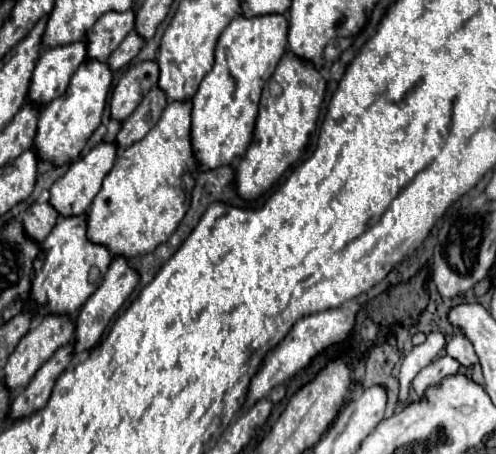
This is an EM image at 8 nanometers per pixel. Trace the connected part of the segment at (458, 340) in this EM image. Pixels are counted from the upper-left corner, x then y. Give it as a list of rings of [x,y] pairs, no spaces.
[[[455,335],[447,347],[445,347],[447,355],[451,355],[453,359],[457,359],[465,369],[471,369],[475,363],[479,363],[475,351],[473,351],[473,345],[463,337],[463,335]]]

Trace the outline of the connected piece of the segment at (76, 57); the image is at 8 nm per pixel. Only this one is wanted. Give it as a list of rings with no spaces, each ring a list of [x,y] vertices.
[[[83,39],[79,43],[69,43],[63,47],[43,49],[35,65],[29,87],[31,101],[47,105],[55,97],[63,95],[63,91],[67,91],[71,75],[85,59],[87,59],[87,47],[83,47]]]

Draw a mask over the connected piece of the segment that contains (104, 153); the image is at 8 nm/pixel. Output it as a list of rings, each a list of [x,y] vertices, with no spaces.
[[[101,141],[99,145],[95,145],[85,157],[77,159],[75,163],[71,163],[71,167],[67,169],[67,173],[57,179],[51,187],[51,197],[49,203],[59,211],[61,217],[69,217],[69,215],[83,215],[85,211],[89,211],[95,195],[101,189],[101,183],[105,179],[105,175],[111,171],[111,167],[115,165],[117,159],[117,143],[115,141]]]

